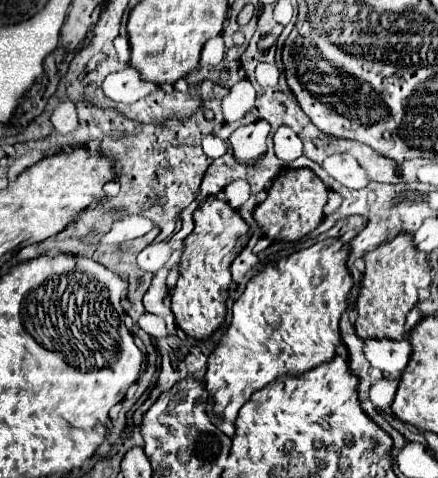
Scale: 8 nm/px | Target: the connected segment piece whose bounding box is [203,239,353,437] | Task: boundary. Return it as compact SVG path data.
M323 239L307 249L269 263L247 283L245 293L233 305L231 325L221 337L217 349L207 359L207 373L203 379L205 391L209 393L209 403L205 411L211 423L219 431L225 431L227 437L233 437L235 417L255 391L263 389L283 375L297 377L335 357L335 349L341 343L339 317L347 309L347 295L353 287L353 279L345 263L347 247L339 239Z

